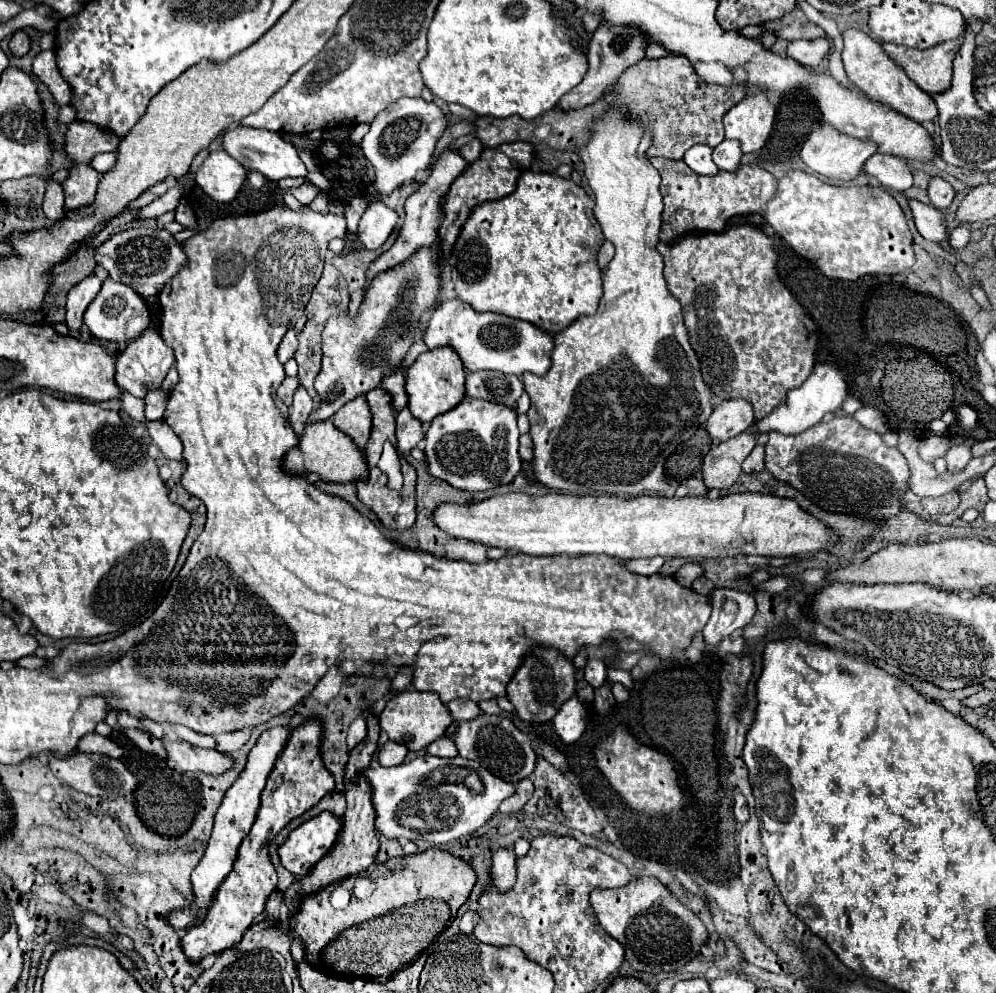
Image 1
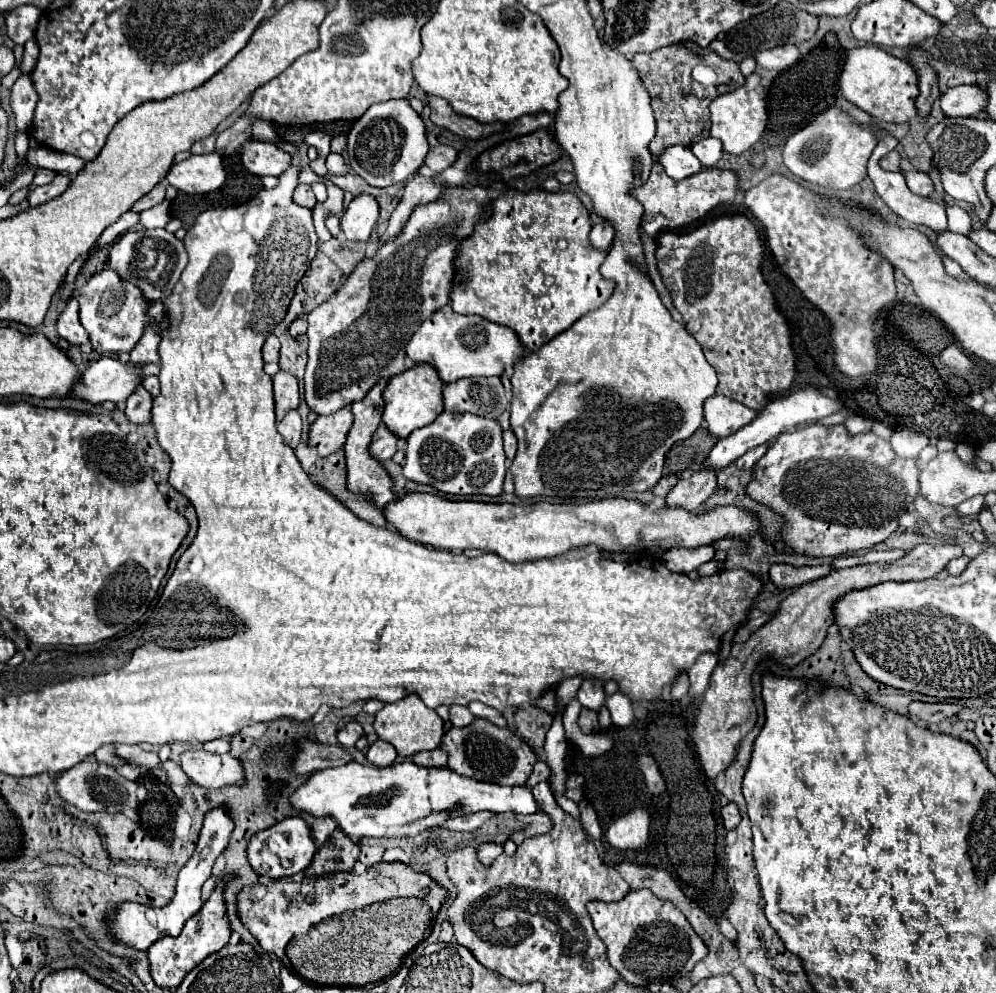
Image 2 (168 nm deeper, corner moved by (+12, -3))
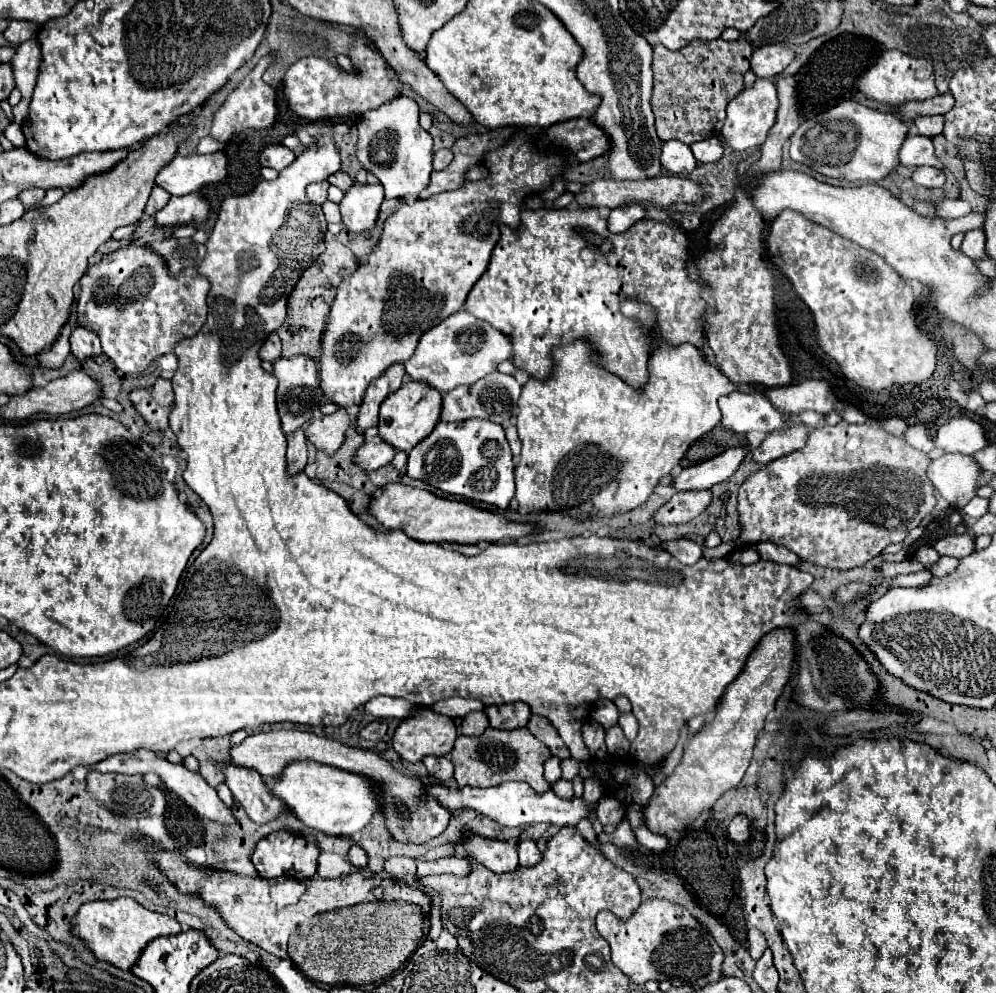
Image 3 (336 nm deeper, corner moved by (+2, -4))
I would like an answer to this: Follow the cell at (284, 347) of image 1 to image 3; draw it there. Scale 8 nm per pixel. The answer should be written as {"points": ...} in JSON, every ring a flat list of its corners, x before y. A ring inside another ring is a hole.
{"points":[[270,332,270,334,268,334,268,338,264,340,262,348,258,350,258,356,260,356,260,360,274,362,274,360,278,360,278,358,280,358,280,348,282,348,282,344,280,344,278,334,276,334,276,332]]}

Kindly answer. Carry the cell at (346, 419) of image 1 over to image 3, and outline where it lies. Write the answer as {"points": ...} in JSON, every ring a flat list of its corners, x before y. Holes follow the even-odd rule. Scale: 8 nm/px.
{"points":[[340,408,330,416,324,414,316,414,306,426,304,426,304,434,306,440,310,444,314,444,316,450,332,454,336,452,336,448,340,448,340,444,344,442,344,432,350,426,350,418,348,414]]}

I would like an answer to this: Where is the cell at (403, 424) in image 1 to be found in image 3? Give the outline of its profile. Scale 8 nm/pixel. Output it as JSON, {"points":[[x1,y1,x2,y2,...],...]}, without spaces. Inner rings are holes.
{"points":[[374,436,372,440,366,440,356,452,354,452,354,458,352,462,366,470,366,472,372,472,380,466,386,466,390,464,390,460,394,458,396,450,390,446,390,444,384,444,384,440,380,440,380,436]]}

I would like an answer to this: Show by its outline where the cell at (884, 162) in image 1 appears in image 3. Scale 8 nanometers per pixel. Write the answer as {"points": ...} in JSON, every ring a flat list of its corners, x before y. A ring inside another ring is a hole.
{"points":[[908,136,900,148,900,164,902,166,936,166,944,168,944,164,934,156,934,144,926,136]]}

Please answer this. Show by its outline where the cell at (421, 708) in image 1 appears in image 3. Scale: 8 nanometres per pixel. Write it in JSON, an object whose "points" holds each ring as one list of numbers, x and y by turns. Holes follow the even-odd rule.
{"points":[[422,708,414,718,404,720,392,738,394,750,406,762,422,762,424,756,446,756,452,752,458,728,452,718]]}

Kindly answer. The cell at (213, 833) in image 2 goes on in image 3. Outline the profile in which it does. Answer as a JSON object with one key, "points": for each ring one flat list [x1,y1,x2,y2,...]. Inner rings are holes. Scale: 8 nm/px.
{"points":[[114,898,114,900,98,900,82,904,76,916,72,918,70,932,72,936,84,942,84,946,94,954,96,960,128,970,148,942,152,942,158,936,178,934,182,930,174,918,150,912,132,898]]}

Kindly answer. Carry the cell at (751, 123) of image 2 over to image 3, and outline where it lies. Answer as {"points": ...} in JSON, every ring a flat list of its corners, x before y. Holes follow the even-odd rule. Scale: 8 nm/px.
{"points":[[799,56,779,75,774,76,774,78,756,78,754,86,748,88,748,90,742,90,726,108,726,122,724,122,724,128,722,128,722,138,724,142,732,148,732,150,748,150,748,148,756,148,756,146,762,146,764,140,766,140,766,134,768,130,774,126,776,122,776,110,778,110,778,94,776,94,776,80,778,76,783,76,785,74,795,74,803,66,804,62]]}

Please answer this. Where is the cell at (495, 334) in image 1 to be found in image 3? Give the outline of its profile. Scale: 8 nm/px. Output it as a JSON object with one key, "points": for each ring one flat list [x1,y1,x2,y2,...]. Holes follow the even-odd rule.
{"points":[[460,310,424,332,414,356,404,364,404,370,410,380,424,382,436,388,440,394,446,394,456,386,470,386,490,374,500,362,510,358,510,348,512,342,508,336,492,328,488,322,472,316,470,312]]}

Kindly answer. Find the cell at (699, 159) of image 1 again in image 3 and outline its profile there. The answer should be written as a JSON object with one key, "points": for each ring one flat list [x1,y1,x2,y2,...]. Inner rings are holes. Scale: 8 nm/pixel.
{"points":[[664,142,660,150,660,164,672,172,672,174,682,174,688,176,696,168,696,160,692,156,690,146,676,142]]}

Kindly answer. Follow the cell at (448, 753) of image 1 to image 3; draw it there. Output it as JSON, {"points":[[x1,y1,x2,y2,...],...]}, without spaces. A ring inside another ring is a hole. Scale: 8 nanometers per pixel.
{"points":[[428,756,422,760,430,772,432,778,450,784,454,780,454,766,448,756]]}

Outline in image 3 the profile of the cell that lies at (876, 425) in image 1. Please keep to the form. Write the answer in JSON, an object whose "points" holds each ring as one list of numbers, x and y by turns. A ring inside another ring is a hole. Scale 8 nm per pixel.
{"points":[[805,411,799,415,799,421,808,426,809,430,822,426,825,422,824,415,813,411]]}

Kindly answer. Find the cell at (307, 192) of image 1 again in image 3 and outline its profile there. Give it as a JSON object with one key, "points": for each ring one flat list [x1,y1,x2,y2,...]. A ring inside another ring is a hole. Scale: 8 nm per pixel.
{"points":[[324,180,324,182,314,182,314,184,310,184,310,186,308,186,308,200,314,202,314,204,324,204,326,198,328,198,328,194,326,194,328,186,330,186,330,184,328,184,326,180]]}

